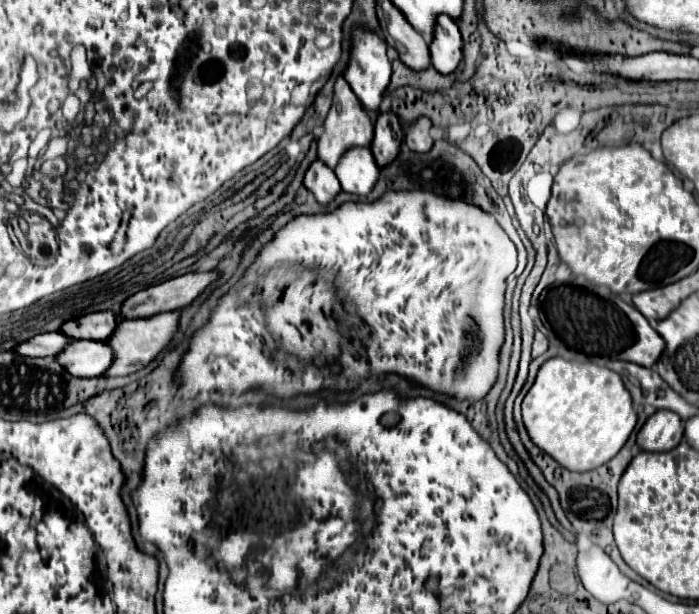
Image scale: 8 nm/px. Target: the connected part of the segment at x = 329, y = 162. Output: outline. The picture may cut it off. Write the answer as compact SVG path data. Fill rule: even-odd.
M344 78L336 80L334 86L334 102L332 108L324 120L324 134L318 138L318 158L328 166L328 168L336 168L340 158L352 150L352 148L370 148L372 140L374 140L374 122L372 118L364 112L362 104L358 102L356 94L350 90L348 82Z

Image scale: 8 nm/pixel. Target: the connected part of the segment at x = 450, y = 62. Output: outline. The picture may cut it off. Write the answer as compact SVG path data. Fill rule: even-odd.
M440 16L440 24L436 24L436 40L430 44L432 66L440 74L454 74L464 60L464 40L454 20L448 16Z

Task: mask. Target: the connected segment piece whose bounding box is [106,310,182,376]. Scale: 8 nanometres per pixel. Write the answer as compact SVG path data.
M162 312L156 314L152 318L136 318L136 320L122 320L122 324L116 328L116 332L112 334L112 338L108 340L112 344L112 348L116 348L116 360L110 368L110 372L106 372L106 376L128 376L134 374L142 368L146 368L176 336L178 326L180 326L180 312Z

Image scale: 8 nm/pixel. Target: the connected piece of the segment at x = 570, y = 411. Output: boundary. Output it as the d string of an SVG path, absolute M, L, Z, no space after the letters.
M550 358L522 402L524 426L532 442L568 470L588 472L612 460L636 426L630 392L610 368L594 362Z

